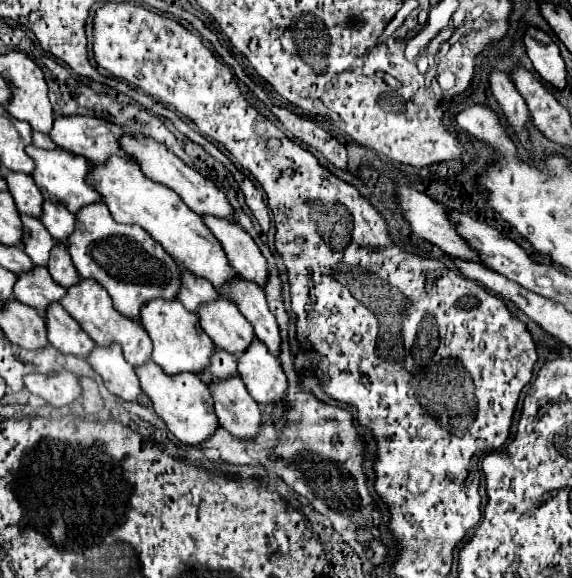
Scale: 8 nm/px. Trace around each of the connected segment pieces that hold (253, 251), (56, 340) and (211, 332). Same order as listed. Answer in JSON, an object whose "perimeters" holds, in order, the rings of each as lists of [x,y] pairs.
{"perimeters":[[[[202,215],[202,221],[222,245],[232,269],[240,277],[264,287],[266,259],[262,257],[254,239],[244,231],[244,227],[238,221],[218,219],[214,215]]],[[[50,303],[44,315],[48,341],[64,353],[72,353],[78,357],[88,357],[94,341],[82,331],[82,327],[68,315],[68,311],[60,303]]],[[[228,299],[202,303],[196,311],[200,327],[214,341],[214,345],[232,355],[238,355],[254,339],[252,325]]]]}

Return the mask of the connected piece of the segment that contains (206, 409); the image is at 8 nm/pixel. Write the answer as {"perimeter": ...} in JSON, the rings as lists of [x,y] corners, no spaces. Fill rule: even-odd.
{"perimeter":[[[152,361],[136,367],[136,375],[140,379],[142,393],[150,399],[154,413],[166,423],[166,427],[176,435],[178,441],[184,445],[198,445],[206,441],[218,427],[218,419],[212,407],[212,397],[208,387],[202,383],[202,379],[196,373],[178,373],[178,375],[166,375],[160,371],[160,367]]]}

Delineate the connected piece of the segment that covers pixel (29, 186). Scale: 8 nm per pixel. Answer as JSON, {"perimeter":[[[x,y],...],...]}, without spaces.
{"perimeter":[[[2,171],[2,177],[8,185],[10,195],[14,197],[16,209],[22,215],[30,215],[30,217],[40,217],[40,207],[42,207],[42,195],[40,189],[36,187],[36,183],[32,183],[32,177],[26,173],[16,173],[16,171]]]}

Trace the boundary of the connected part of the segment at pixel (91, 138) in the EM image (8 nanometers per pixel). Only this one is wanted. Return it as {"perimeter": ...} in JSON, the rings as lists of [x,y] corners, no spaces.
{"perimeter":[[[56,117],[48,135],[58,147],[74,155],[82,155],[90,163],[102,163],[108,159],[108,155],[124,155],[118,143],[118,139],[124,135],[124,129],[104,119],[98,123],[98,117]]]}

